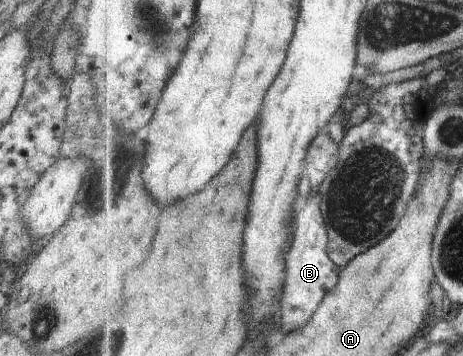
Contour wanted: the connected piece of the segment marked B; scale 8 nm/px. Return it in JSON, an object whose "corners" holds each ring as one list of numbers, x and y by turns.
{"corners":[[320,188,312,190,305,207,297,214,294,244,287,254,287,284,282,296,283,314,278,320,281,330,288,336,300,331,311,320,326,295,339,283,344,268,337,265,329,253,329,232,324,218,323,196]]}

